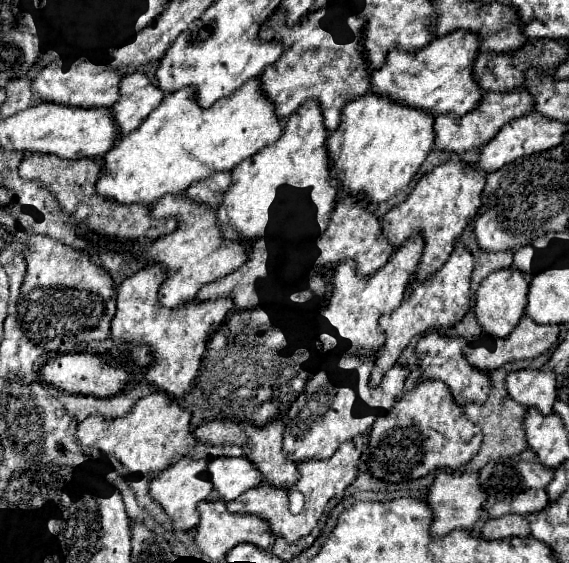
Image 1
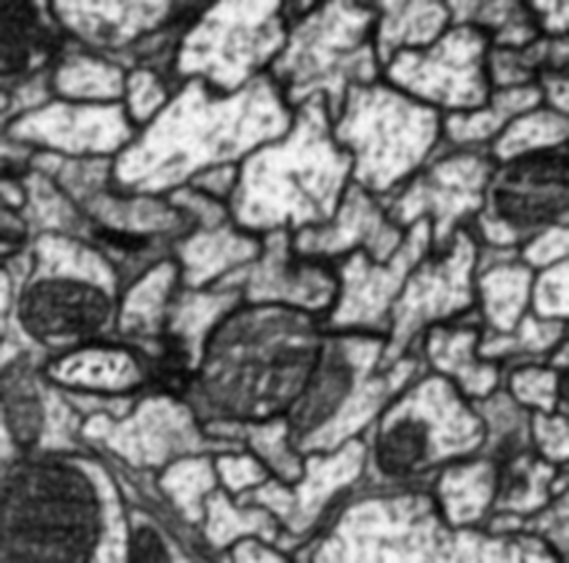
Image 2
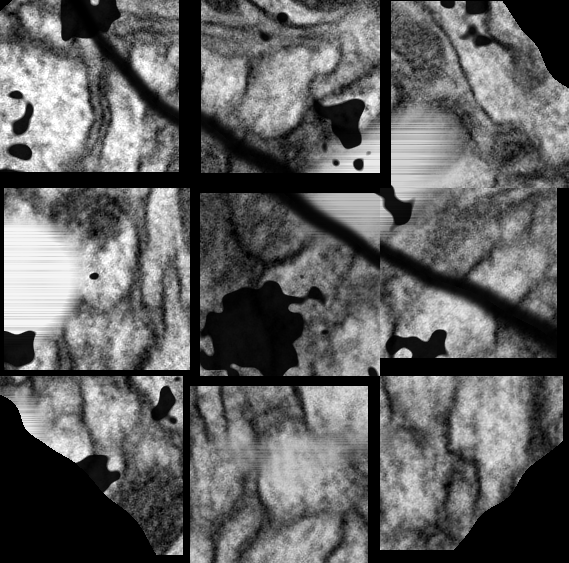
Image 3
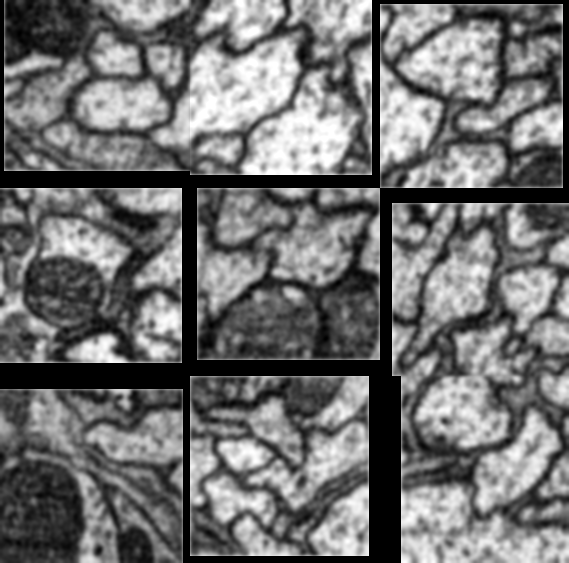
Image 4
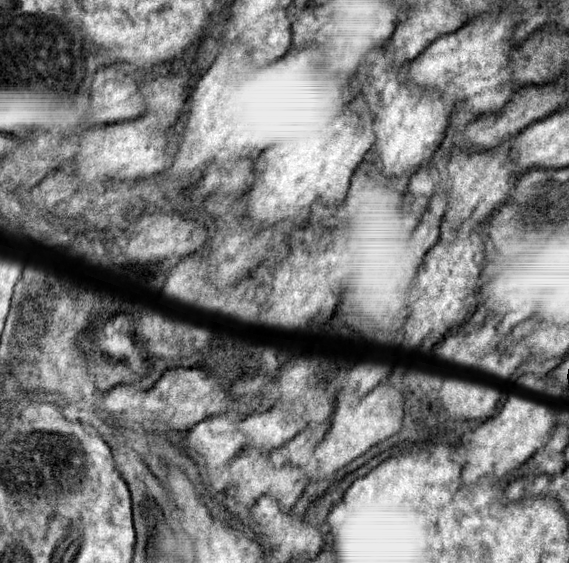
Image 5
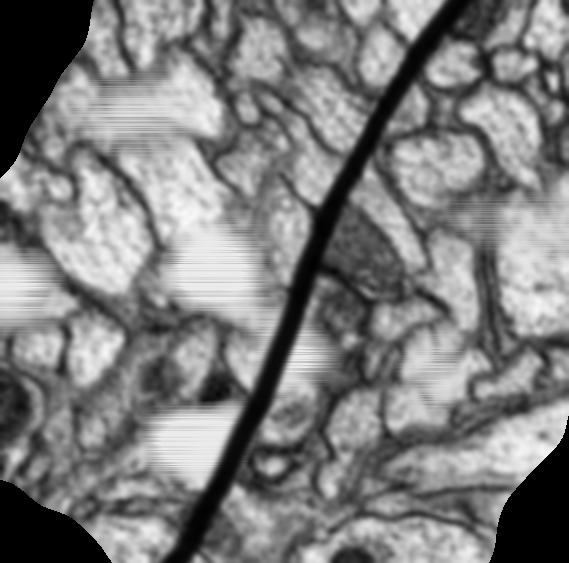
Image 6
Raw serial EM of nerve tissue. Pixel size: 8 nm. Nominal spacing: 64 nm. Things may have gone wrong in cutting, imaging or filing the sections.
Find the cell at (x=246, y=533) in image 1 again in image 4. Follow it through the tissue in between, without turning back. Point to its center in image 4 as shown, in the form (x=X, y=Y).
(x=227, y=499)

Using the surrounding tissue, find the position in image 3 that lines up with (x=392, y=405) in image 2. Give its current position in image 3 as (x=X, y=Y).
(x=137, y=238)

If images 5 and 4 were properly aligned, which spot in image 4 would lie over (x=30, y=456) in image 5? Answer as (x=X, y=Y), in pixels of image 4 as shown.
(x=17, y=487)

